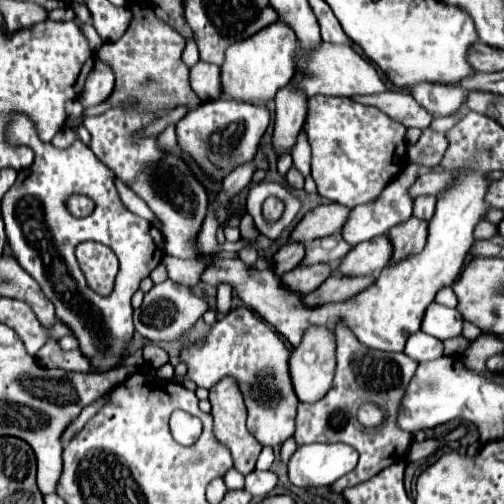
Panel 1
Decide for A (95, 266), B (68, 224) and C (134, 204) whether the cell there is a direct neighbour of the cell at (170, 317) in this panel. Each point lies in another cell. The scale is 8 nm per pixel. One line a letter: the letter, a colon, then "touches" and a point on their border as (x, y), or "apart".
A: apart
B: touches (132, 320)
C: apart

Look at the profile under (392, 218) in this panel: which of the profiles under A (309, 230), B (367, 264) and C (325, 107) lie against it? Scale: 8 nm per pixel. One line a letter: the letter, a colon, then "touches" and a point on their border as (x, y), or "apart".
A: touches (347, 220)
B: touches (370, 238)
C: touches (382, 189)

